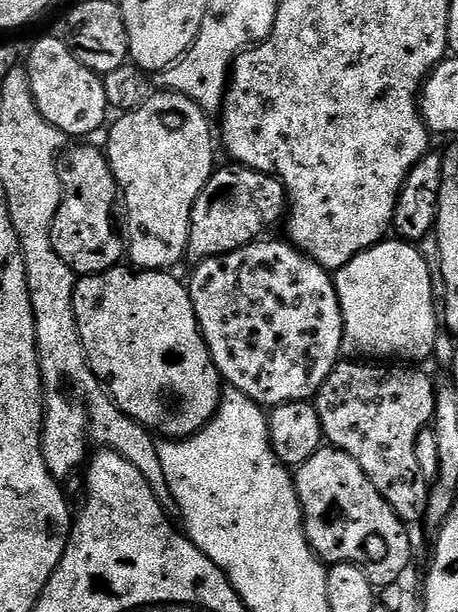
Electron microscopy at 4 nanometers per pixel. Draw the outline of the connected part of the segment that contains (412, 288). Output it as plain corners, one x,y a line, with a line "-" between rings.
385,238
379,244
357,254
334,273
336,293
344,323
343,355
348,358
385,356
388,362
420,362
434,353
438,335
438,300
432,297
434,273
428,269
419,247
399,238

